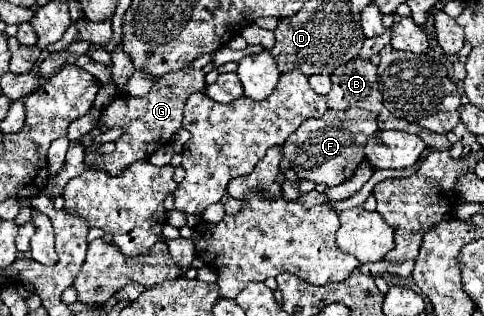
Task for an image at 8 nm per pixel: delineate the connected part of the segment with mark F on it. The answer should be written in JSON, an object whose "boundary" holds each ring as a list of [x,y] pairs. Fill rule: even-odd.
{"boundary":[[[347,108],[343,112],[339,110],[327,110],[323,114],[323,118],[309,118],[305,120],[289,138],[287,142],[283,144],[283,158],[281,158],[281,174],[287,172],[287,170],[293,170],[299,178],[303,180],[311,180],[311,182],[325,182],[329,188],[331,186],[337,186],[345,180],[349,180],[355,172],[355,168],[365,160],[365,142],[371,134],[375,134],[379,130],[377,126],[377,114],[373,112],[367,112],[367,110],[361,110],[361,108]]]}

